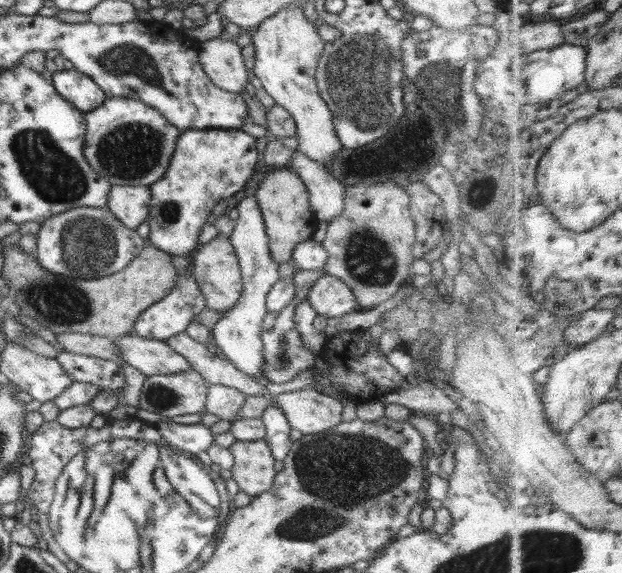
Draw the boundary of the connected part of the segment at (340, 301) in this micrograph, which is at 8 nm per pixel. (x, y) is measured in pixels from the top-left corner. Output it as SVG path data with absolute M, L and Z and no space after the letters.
M324 274L315 281L307 295L307 301L317 315L339 317L359 310L353 291L331 275Z

